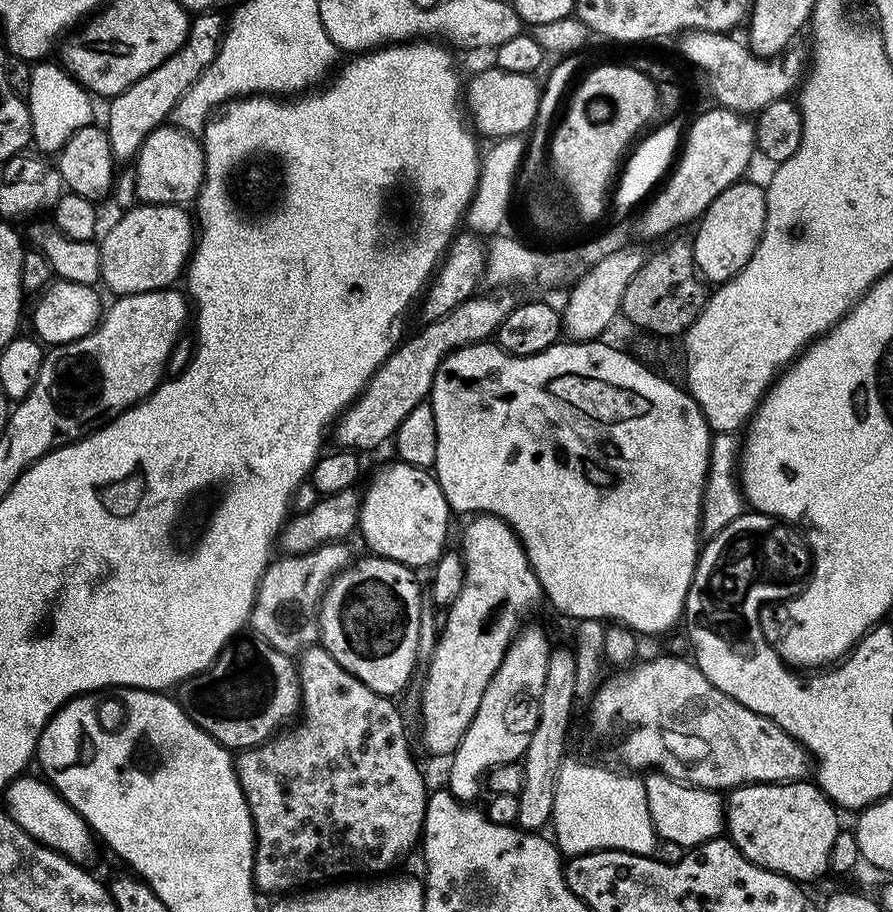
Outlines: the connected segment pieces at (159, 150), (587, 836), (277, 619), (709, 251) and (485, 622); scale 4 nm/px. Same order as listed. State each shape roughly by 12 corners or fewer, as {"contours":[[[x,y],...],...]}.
{"contours":[[[161,126],[135,157],[136,200],[188,206],[204,145]],[[572,758],[550,821],[561,853],[655,853],[639,775]],[[340,542],[269,563],[250,628],[301,651],[292,624],[317,611],[349,563]],[[737,182],[698,221],[705,281],[737,276],[760,244],[766,192]],[[498,516],[426,664],[420,736],[451,757],[542,589]]]}

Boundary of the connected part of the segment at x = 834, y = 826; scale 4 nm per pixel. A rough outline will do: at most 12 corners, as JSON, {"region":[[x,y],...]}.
{"region":[[807,779],[743,784],[726,836],[797,882],[829,871],[842,829]]}

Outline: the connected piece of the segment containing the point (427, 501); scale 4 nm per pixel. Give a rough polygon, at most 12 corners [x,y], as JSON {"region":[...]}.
{"region":[[388,464],[362,492],[367,551],[413,570],[448,540],[429,469]]}

